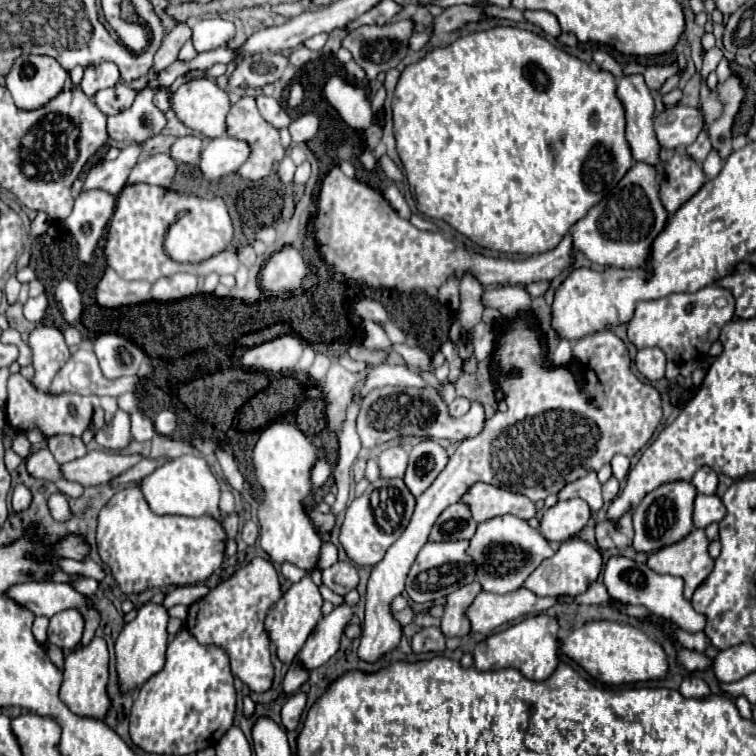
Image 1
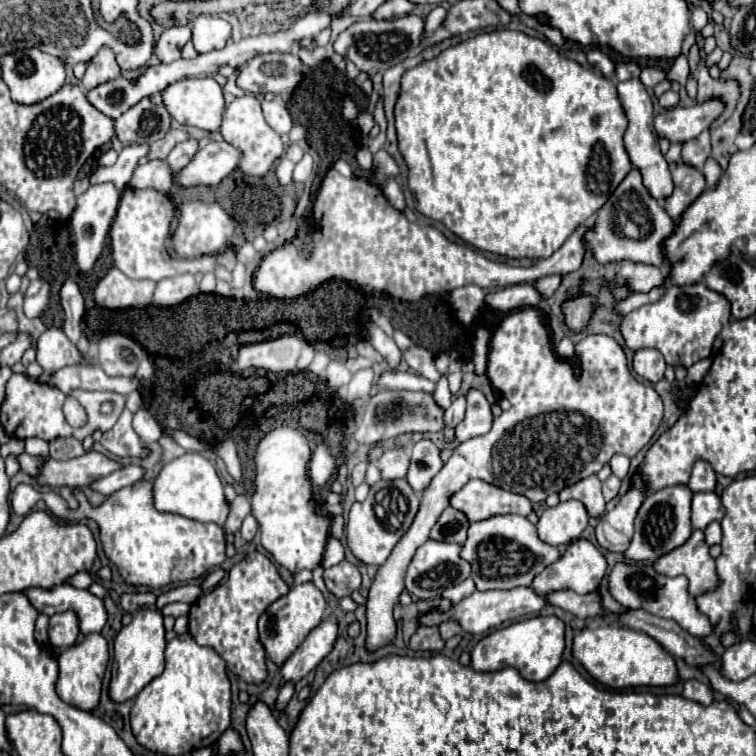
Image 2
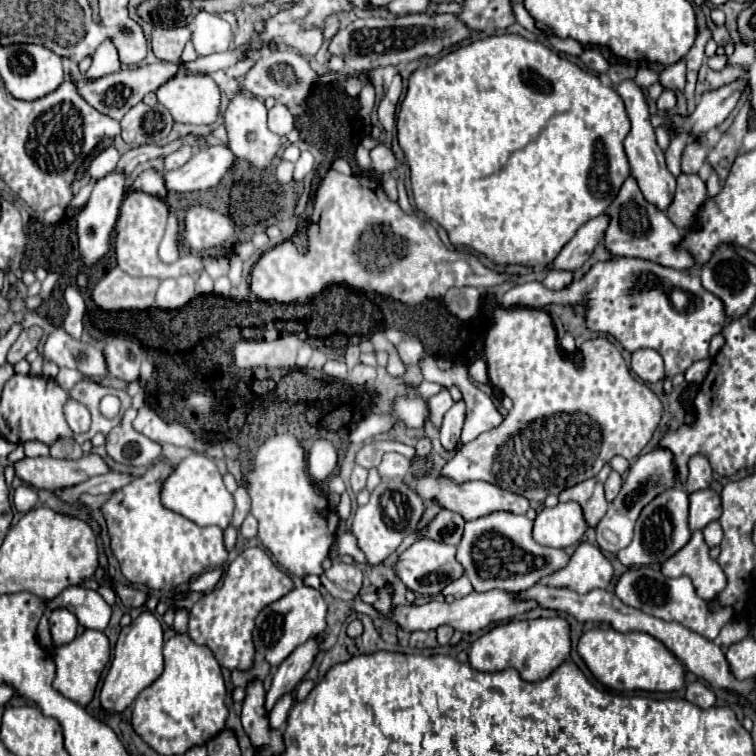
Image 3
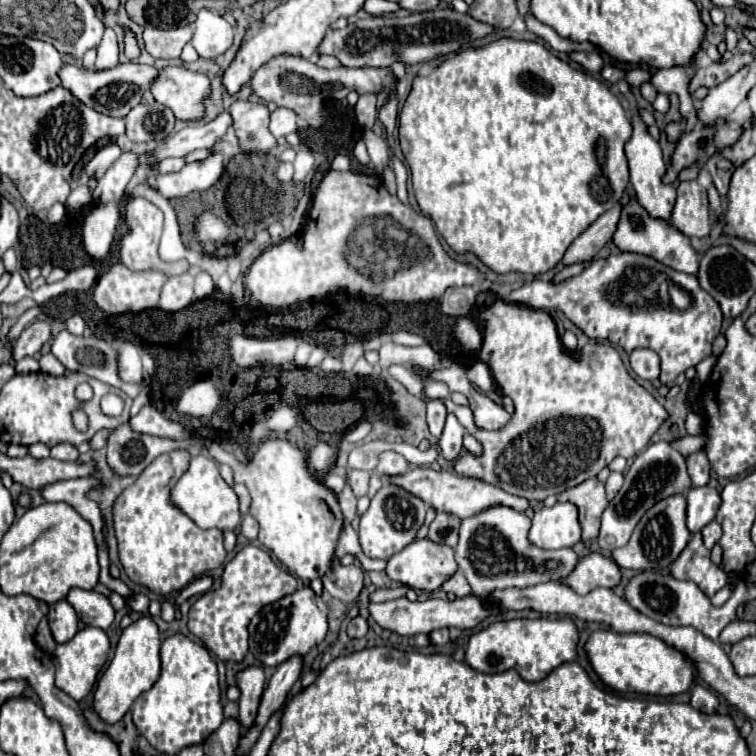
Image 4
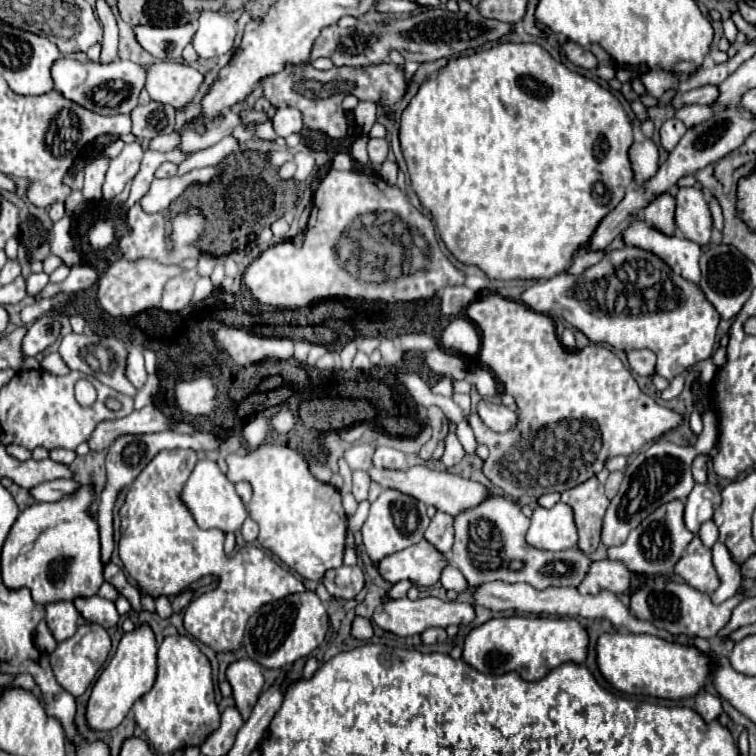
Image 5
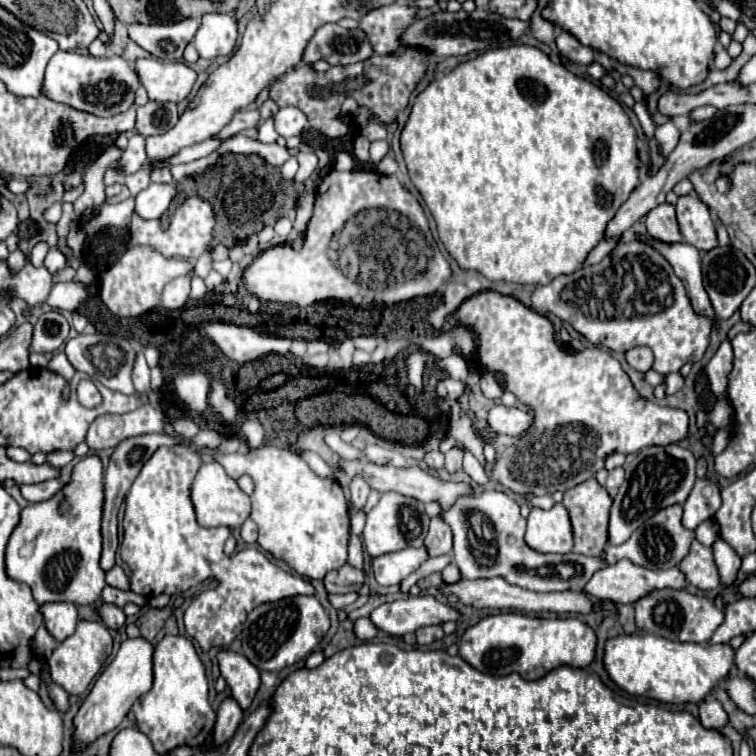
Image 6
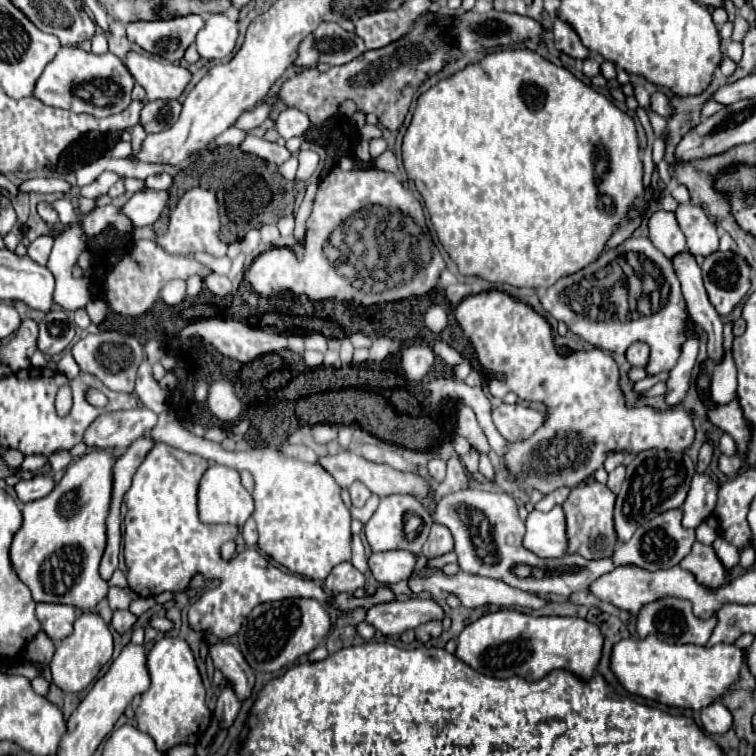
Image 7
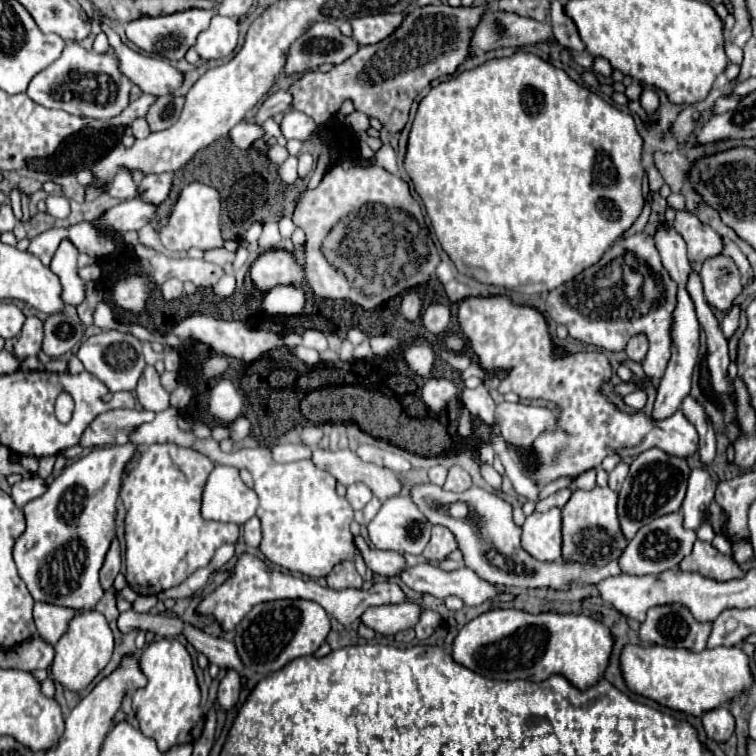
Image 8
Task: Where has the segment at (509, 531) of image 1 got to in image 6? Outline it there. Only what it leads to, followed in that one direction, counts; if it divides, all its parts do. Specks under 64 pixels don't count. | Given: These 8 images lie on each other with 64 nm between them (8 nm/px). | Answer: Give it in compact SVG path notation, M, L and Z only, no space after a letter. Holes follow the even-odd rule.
M480 492L480 494L468 494L464 498L458 498L452 508L440 514L444 522L454 532L454 562L460 568L460 574L468 580L476 578L494 578L502 576L506 582L514 586L522 586L526 590L534 592L564 592L564 590L576 590L582 592L582 588L588 584L592 574L600 570L600 566L608 566L602 558L588 558L582 554L540 554L526 546L524 532L526 532L526 520L520 516L520 506L510 500L504 492ZM466 510L480 510L488 516L492 536L474 536L470 538L470 524L464 520ZM558 564L572 564L574 576L562 578L556 570Z

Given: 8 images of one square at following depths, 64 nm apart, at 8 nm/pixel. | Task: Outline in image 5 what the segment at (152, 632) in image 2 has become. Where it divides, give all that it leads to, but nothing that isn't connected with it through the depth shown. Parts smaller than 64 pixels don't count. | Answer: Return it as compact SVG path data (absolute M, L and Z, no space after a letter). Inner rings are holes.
M140 626L134 632L126 632L118 644L118 650L114 654L114 658L110 660L110 664L102 670L102 674L98 676L88 706L86 706L86 722L90 726L90 730L112 730L116 728L124 716L128 714L128 710L132 708L132 704L146 694L154 680L156 680L156 640L154 634L148 626Z

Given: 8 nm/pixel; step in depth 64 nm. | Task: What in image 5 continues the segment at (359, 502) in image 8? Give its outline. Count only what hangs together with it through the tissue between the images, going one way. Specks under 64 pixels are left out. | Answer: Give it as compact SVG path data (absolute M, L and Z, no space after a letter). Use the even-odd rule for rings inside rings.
M356 470L354 472L354 480L352 480L352 494L356 498L356 502L362 502L368 498L368 488L370 488L370 478L366 472Z

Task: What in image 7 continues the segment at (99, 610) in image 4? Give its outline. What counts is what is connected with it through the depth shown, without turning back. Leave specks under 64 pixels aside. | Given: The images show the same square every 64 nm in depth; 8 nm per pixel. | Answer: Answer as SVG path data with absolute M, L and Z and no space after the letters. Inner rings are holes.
M116 610L116 612L114 612L112 626L114 626L120 634L124 634L124 632L132 630L134 622L138 622L138 616L134 616L130 610Z

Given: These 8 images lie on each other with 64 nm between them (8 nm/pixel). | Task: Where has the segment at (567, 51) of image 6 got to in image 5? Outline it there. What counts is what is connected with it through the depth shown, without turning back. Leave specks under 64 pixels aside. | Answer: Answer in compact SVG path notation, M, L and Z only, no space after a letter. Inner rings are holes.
M562 40L562 50L566 54L566 58L570 62L574 62L576 66L582 66L582 68L588 68L588 70L594 70L598 66L598 60L594 58L594 54L578 44L574 44L572 40Z

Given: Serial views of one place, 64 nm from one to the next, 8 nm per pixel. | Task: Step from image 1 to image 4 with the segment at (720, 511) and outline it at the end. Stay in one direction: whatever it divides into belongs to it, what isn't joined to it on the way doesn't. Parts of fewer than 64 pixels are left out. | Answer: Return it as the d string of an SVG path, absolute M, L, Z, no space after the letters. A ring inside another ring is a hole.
M698 486L686 494L686 522L690 532L700 532L708 522L714 520L720 506L720 492L712 486Z

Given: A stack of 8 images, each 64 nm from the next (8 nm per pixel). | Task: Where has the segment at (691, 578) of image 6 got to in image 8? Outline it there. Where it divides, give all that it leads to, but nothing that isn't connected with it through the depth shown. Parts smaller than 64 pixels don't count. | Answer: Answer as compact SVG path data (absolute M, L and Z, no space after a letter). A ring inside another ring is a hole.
M696 540L692 554L680 562L680 570L700 572L704 576L714 576L716 580L734 580L744 576L744 570L732 556L718 552L710 542L702 540Z

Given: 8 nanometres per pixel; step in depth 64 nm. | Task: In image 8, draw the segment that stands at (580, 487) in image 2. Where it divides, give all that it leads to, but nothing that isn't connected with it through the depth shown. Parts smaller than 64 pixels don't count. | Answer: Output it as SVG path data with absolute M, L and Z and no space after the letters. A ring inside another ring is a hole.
M594 488L590 492L576 490L570 502L562 508L562 560L584 562L590 566L606 566L612 560L620 560L628 540L620 530L616 512L618 492L610 488Z

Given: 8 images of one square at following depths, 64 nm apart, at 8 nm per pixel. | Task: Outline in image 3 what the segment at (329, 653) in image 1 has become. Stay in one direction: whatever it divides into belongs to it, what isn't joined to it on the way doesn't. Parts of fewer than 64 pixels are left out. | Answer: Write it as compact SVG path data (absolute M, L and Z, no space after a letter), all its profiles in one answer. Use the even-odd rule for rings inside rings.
M314 638L314 640L308 640L304 646L296 648L276 670L274 678L272 678L272 684L270 684L270 690L266 692L266 712L270 712L274 708L274 704L286 694L286 692L292 692L300 680L304 678L304 674L310 670L312 666L312 660L314 656L318 654L318 642L320 638Z

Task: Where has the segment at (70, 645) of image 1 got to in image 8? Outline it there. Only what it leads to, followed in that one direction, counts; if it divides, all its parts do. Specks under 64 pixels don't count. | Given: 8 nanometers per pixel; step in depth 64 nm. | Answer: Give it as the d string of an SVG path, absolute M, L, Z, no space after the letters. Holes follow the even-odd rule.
M46 602L34 604L34 622L36 622L38 634L42 640L46 640L52 646L66 632L66 626L72 616L74 616L72 608L62 608L62 606L46 604Z

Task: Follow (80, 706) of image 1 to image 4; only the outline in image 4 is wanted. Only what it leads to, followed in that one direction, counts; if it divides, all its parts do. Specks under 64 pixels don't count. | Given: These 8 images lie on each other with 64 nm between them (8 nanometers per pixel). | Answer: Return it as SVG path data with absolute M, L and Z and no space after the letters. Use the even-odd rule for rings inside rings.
M86 626L72 640L58 644L52 656L52 662L56 668L56 686L62 688L66 694L70 694L74 700L82 700L92 690L96 676L108 658L108 650L110 650L110 640L106 632L94 626Z

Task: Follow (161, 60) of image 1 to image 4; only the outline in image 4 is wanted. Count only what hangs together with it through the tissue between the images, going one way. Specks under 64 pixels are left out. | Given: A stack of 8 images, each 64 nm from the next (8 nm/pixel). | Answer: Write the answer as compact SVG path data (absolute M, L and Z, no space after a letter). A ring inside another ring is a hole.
M146 26L142 32L142 40L144 40L146 52L152 54L154 58L176 60L180 58L182 48L190 42L192 34L194 34L194 26L180 26L170 30Z

